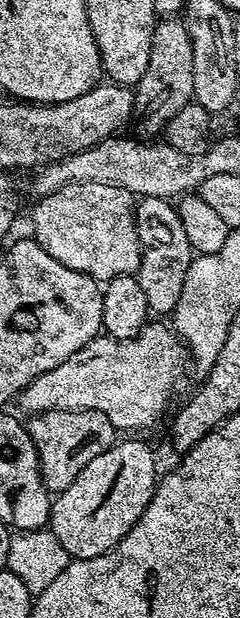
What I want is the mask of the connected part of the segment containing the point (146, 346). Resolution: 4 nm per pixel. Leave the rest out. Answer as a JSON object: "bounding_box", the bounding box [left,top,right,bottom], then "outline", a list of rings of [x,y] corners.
{"bounding_box":[16,321,188,433],"outline":[[[150,321],[142,332],[131,339],[112,339],[99,333],[84,349],[72,353],[68,361],[48,369],[40,377],[33,379],[18,396],[16,403],[29,413],[40,411],[95,411],[104,413],[112,421],[115,429],[122,433],[138,433],[141,427],[150,427],[162,415],[162,410],[170,403],[174,386],[182,379],[186,367],[188,371],[188,352],[185,343],[162,321]]]}

